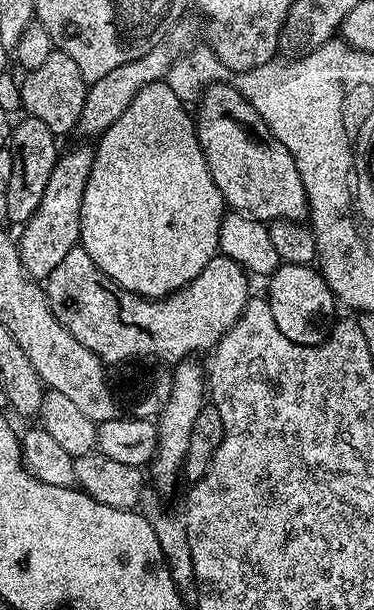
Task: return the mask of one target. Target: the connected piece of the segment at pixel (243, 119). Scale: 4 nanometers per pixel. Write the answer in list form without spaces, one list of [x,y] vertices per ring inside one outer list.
[[[230,82],[212,83],[204,90],[198,100],[199,115],[194,116],[195,132],[201,145],[201,153],[205,153],[205,161],[209,165],[209,173],[213,173],[213,181],[217,189],[221,189],[223,202],[232,212],[250,216],[263,224],[270,224],[276,219],[294,219],[303,221],[308,218],[307,194],[305,185],[301,181],[301,173],[297,169],[297,161],[293,161],[293,153],[277,141],[275,134],[269,129],[269,125],[249,105],[242,93]]]

